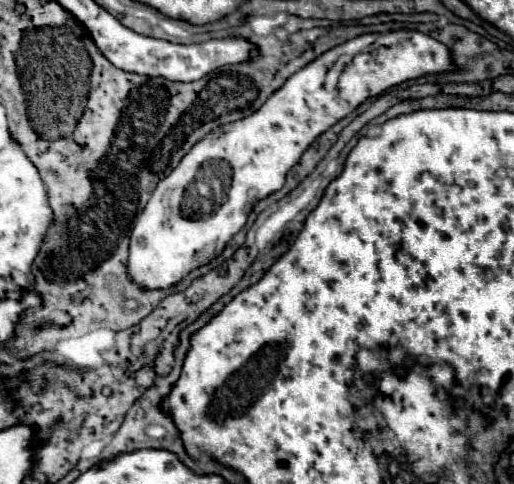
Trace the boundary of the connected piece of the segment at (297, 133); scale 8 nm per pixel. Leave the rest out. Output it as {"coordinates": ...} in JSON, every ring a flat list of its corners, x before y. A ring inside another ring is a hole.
{"coordinates":[[399,30,397,34,395,32,363,34,341,46,335,46,333,50,327,50,325,54,321,54,321,58,309,62,309,66,289,76,287,82,279,90,275,90,257,112,237,122,211,130,183,156,179,166,157,184,151,200,147,202,145,210,137,218,137,224,131,232,129,264,127,264,129,276,139,286,145,288,169,288,171,284,177,284,193,268,213,260,225,248,231,236,235,236,245,226,251,206,257,200,281,190,287,172,299,162,301,154,309,148,309,144,319,134,329,130,335,122,351,114,363,100,371,96,379,96,387,88,397,86,405,80,421,78,427,74,457,72,457,70,461,68,453,62,451,50,445,44,437,42,435,38,417,30,405,30,405,32],[341,54,351,54,351,62,341,72,337,88,333,92,325,90,325,74,331,68,331,62,335,62,337,56]]}

